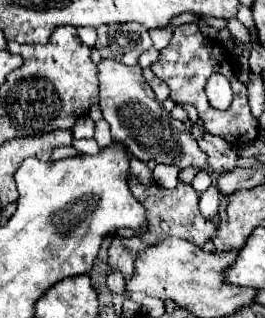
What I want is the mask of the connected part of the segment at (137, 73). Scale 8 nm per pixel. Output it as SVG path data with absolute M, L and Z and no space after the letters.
M102 59L98 63L98 75L100 75L100 107L104 119L112 129L114 141L124 143L134 153L134 157L138 157L144 163L154 161L176 165L180 171L186 167L210 171L208 155L198 147L190 131L186 133L184 123L164 117L164 109L154 97L154 91L148 85L148 81L144 79L140 65L128 67L112 59Z

